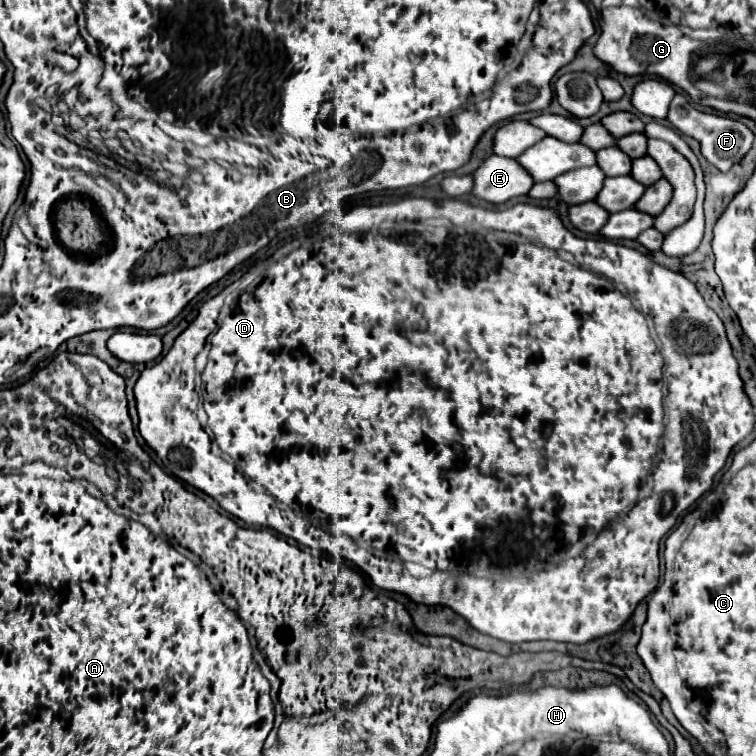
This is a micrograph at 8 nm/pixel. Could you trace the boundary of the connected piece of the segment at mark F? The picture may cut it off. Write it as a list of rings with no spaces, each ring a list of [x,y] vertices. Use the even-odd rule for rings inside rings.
[[[676,95],[672,105],[670,105],[670,113],[668,113],[668,121],[682,133],[694,137],[696,141],[700,141],[702,145],[702,155],[716,165],[720,171],[728,171],[732,165],[736,165],[752,147],[754,143],[754,133],[736,119],[730,117],[722,117],[716,113],[706,113],[706,111],[698,111],[696,107],[692,107],[688,103],[688,99],[684,95]]]

